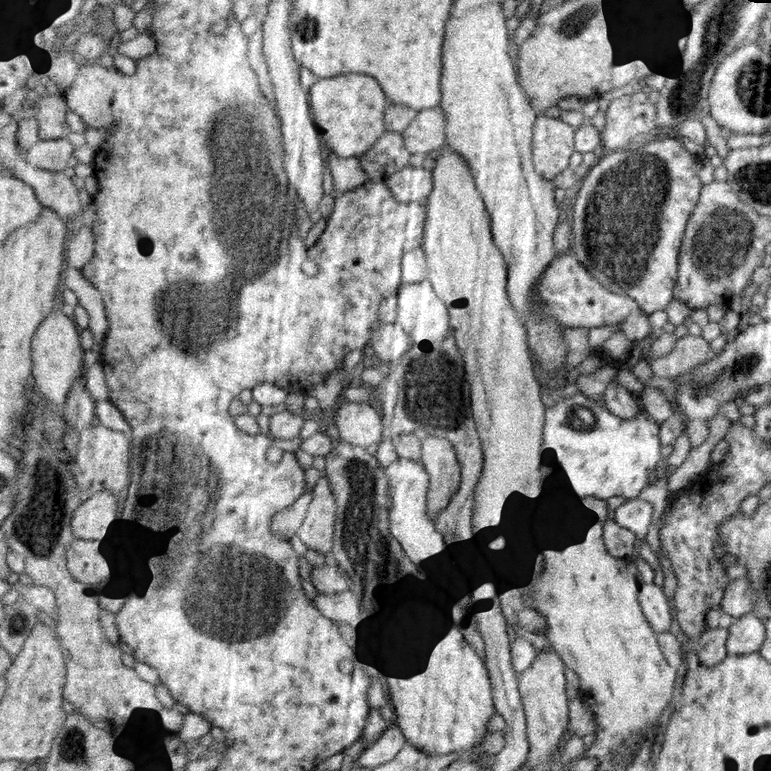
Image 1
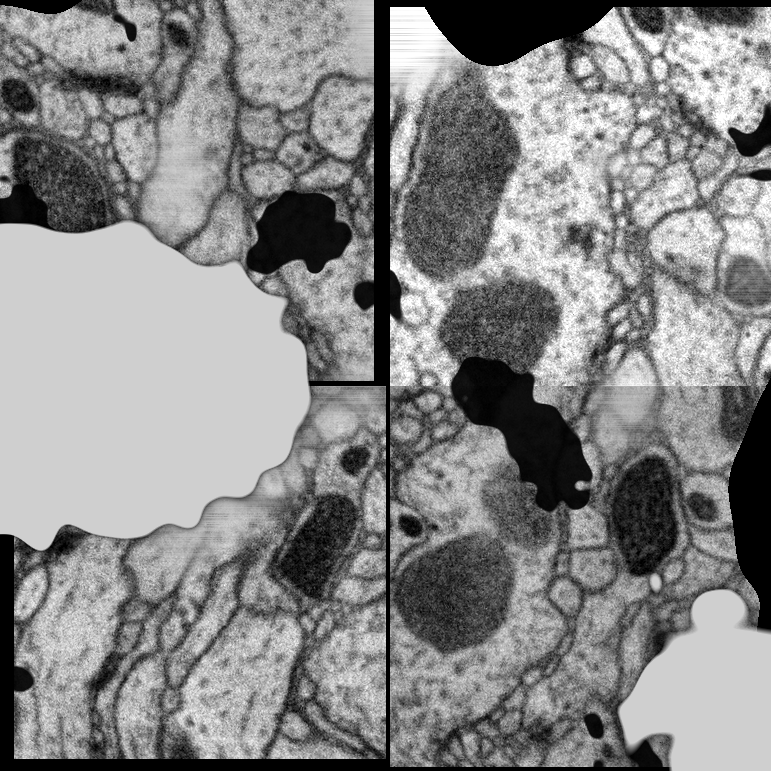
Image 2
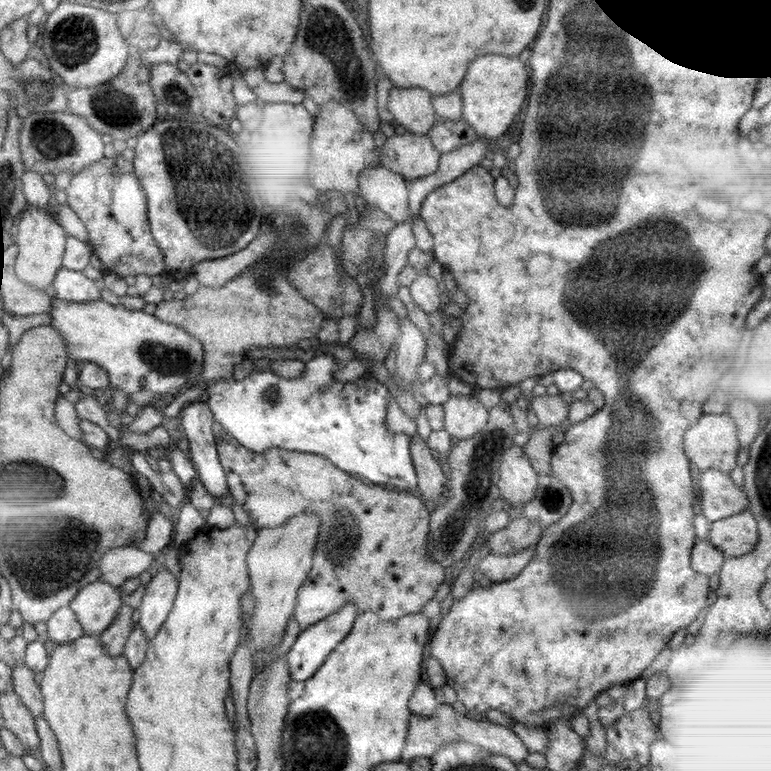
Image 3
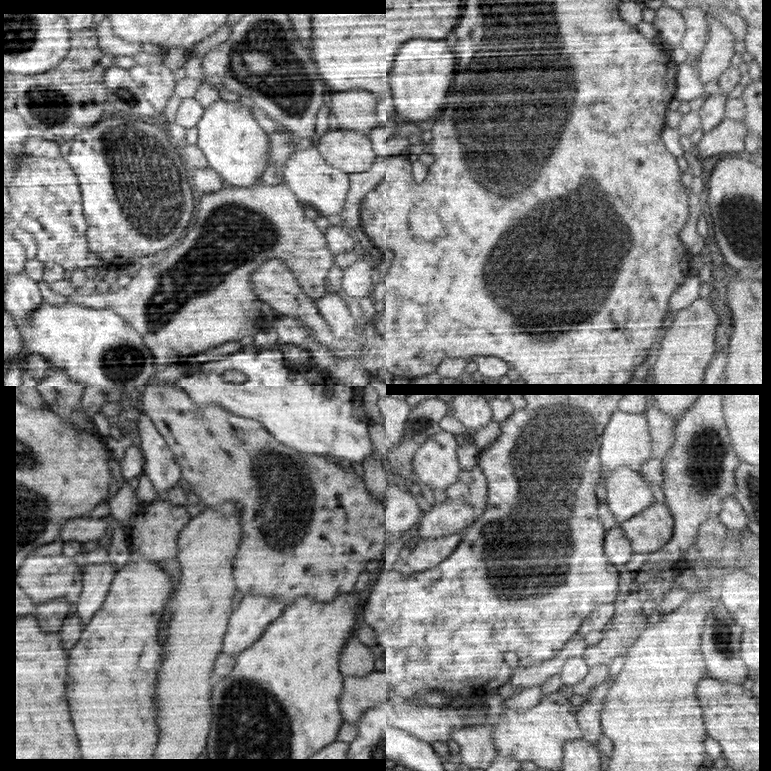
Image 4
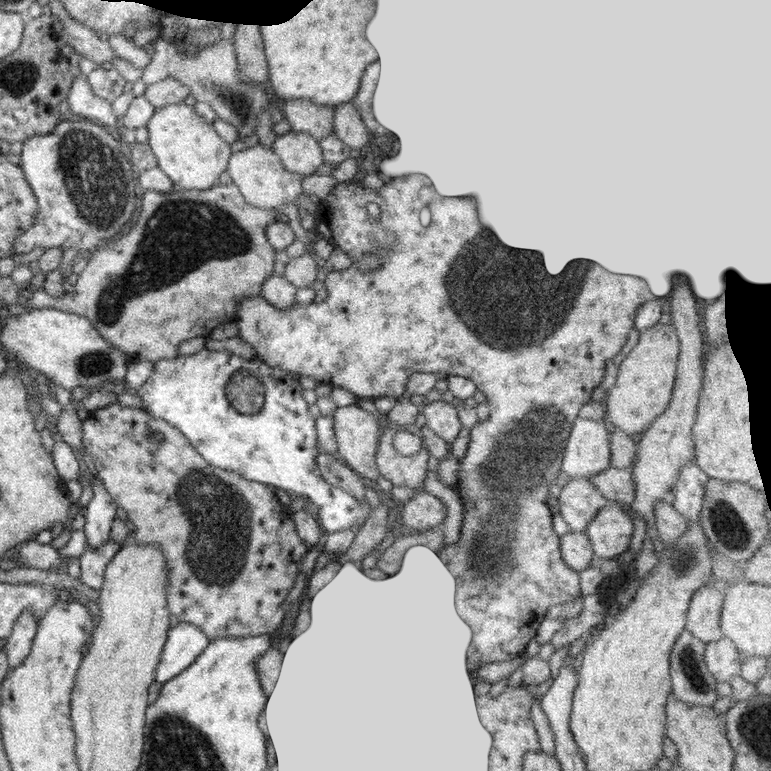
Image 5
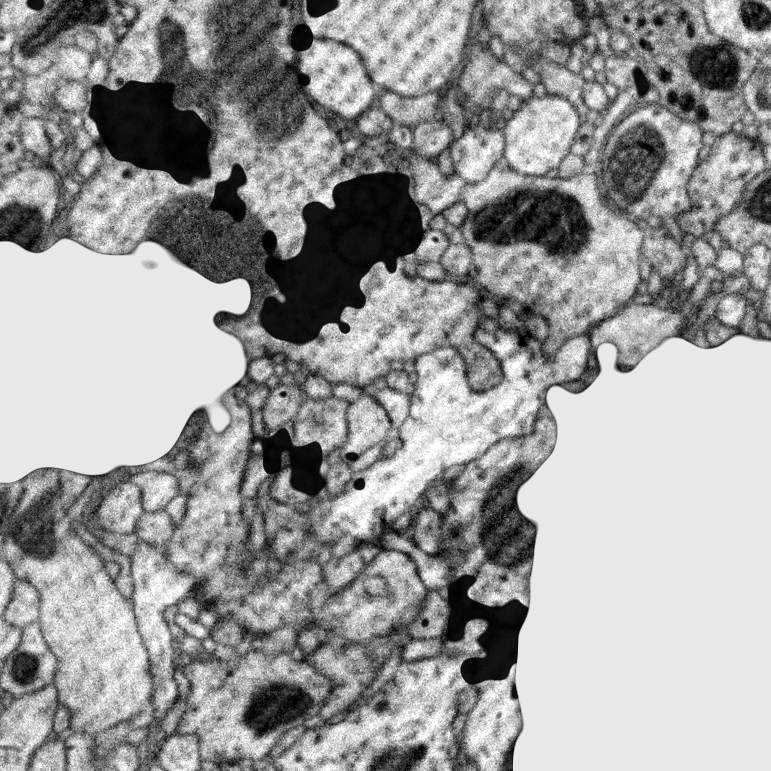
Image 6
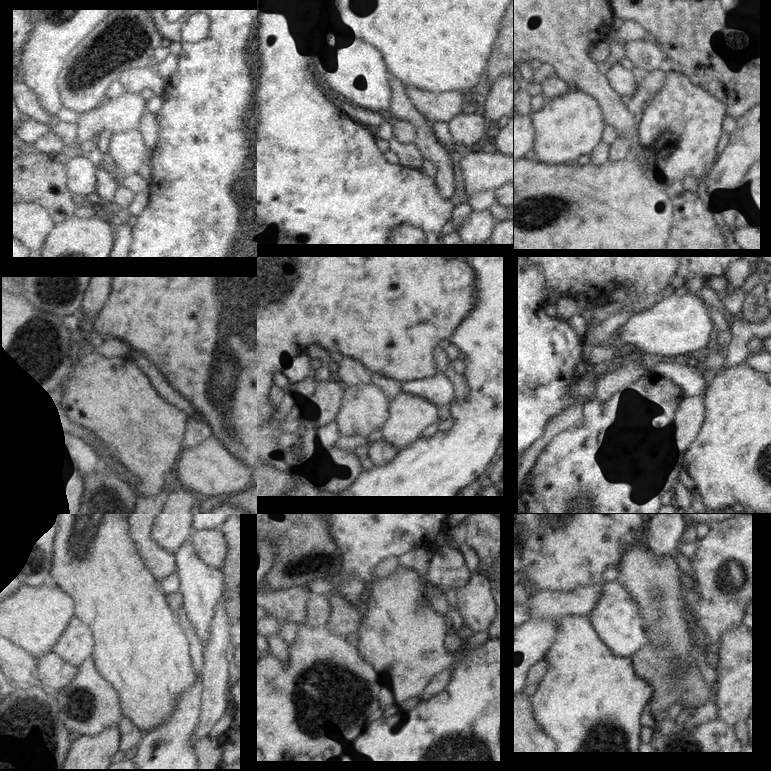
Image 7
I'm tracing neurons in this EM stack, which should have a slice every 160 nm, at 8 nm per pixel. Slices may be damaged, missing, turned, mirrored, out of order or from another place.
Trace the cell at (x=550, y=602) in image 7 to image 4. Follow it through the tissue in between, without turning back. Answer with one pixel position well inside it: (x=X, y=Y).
(x=356, y=661)

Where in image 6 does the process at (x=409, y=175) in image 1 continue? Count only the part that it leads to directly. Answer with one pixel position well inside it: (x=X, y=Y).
(x=430, y=139)

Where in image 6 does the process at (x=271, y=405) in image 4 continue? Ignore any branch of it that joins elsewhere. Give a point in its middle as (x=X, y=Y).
(x=448, y=424)

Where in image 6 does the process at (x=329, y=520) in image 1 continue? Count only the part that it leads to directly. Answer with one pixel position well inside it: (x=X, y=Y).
(x=319, y=427)

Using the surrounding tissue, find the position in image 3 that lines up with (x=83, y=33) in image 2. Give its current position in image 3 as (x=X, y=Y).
(x=229, y=18)

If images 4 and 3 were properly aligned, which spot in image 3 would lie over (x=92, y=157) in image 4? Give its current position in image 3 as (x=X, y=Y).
(x=153, y=163)

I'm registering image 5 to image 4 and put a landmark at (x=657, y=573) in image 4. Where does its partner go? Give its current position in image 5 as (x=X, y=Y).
(x=622, y=582)

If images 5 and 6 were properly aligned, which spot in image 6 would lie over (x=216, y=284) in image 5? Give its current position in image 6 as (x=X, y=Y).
(x=509, y=269)

